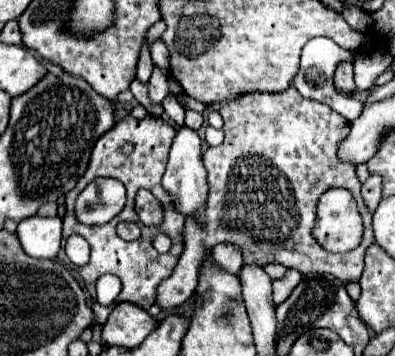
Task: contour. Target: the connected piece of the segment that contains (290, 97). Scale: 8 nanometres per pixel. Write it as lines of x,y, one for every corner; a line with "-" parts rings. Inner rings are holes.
290,86
284,92
276,94
264,94
264,92
250,92
242,94
232,102
226,102
220,106
220,116
224,118
224,142
218,148
208,148
202,156
206,172
208,172
208,202
202,210
204,222
190,216
186,218
184,226
184,252
168,280
164,280
158,288
156,302
166,310
182,304
192,296
192,292
198,286
200,270
204,266
204,260
208,252
216,244
228,244
240,246
244,264
256,264
266,266
270,262
284,264
288,268
294,268
302,274
318,272
318,274
334,274
344,284
348,280
358,280
364,266
364,252
374,242
372,232
372,214
366,210
366,204
360,196
360,182
356,180
356,172
352,166
346,166
344,162
338,162
336,148
340,138
346,138
346,132
350,132
350,122
332,110
330,106
304,98
-
330,188
346,188
352,192
358,210
364,220
364,236
358,248
346,252
346,254
332,254
324,250
318,240
314,238
314,222
316,222
316,208
320,196

